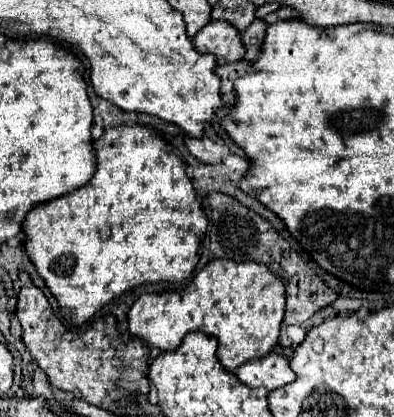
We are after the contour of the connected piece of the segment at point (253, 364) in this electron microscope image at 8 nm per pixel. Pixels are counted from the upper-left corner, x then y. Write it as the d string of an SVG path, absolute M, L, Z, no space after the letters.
M270 351L268 355L260 357L260 359L242 363L234 373L244 385L264 387L268 391L274 391L296 379L296 373L290 369L288 359L274 351Z

